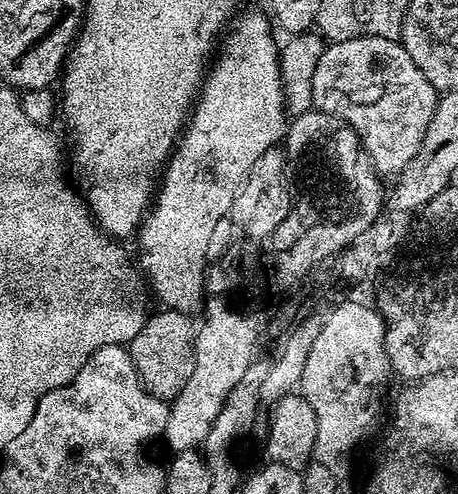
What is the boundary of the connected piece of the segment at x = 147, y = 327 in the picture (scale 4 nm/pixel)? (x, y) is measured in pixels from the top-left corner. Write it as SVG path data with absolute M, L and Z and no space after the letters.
M158 309L158 314L150 313L146 317L143 328L127 343L127 349L131 358L131 364L139 376L139 380L145 385L145 390L151 392L155 397L162 400L171 400L183 392L183 384L187 384L187 379L191 377L193 367L193 340L195 337L194 323L189 323L190 319L177 310Z

